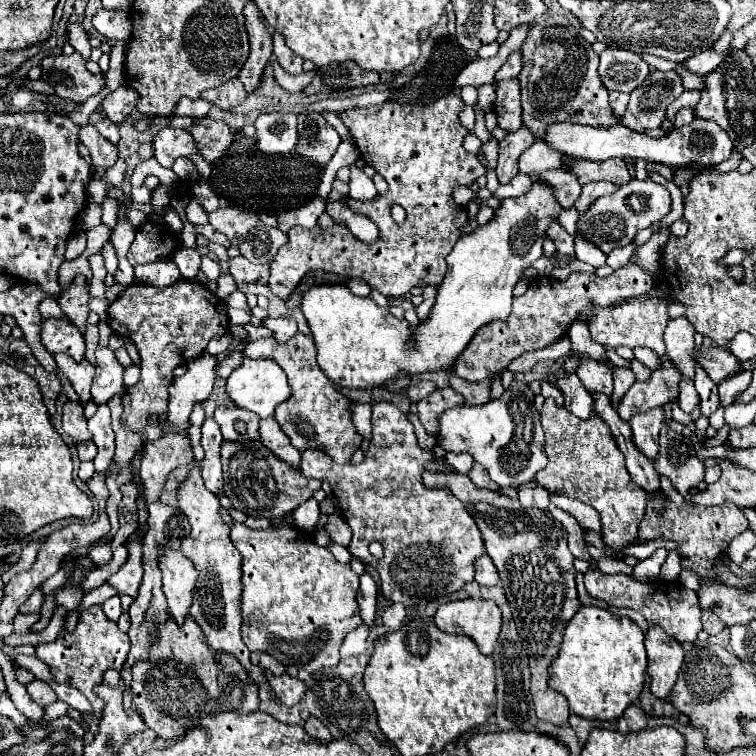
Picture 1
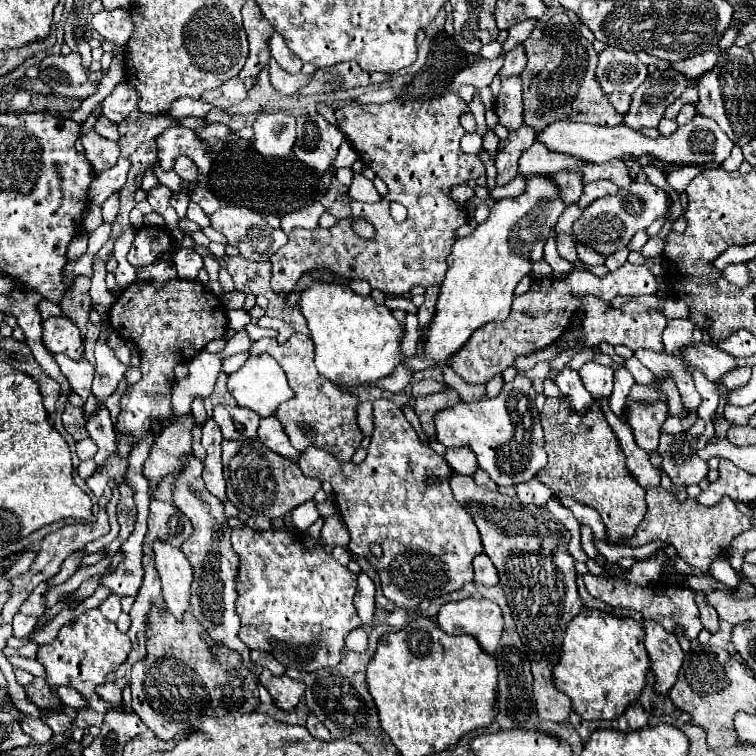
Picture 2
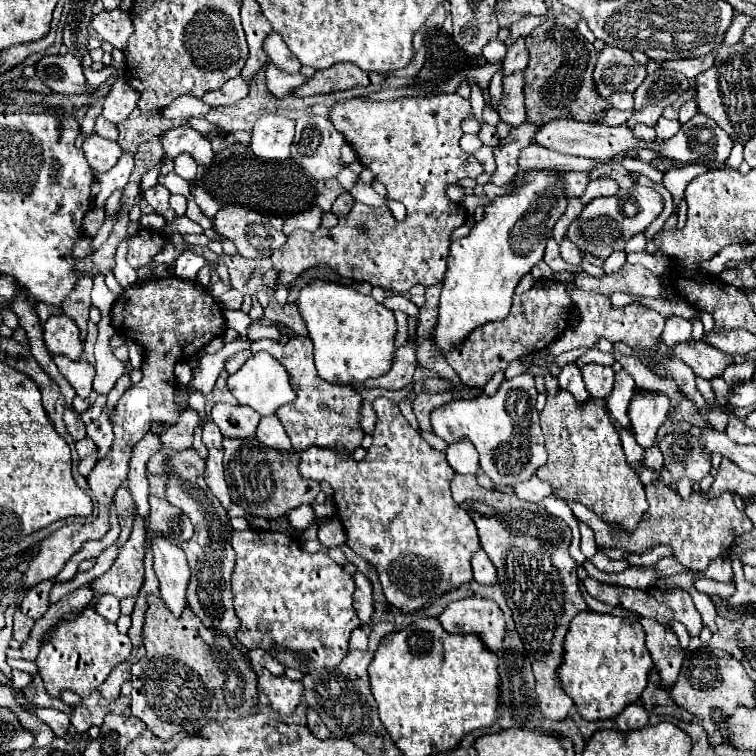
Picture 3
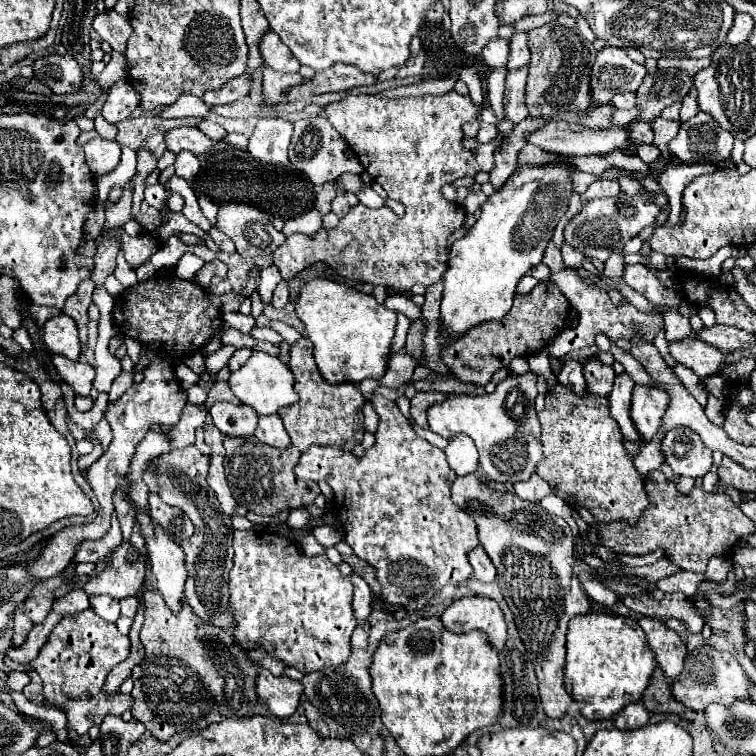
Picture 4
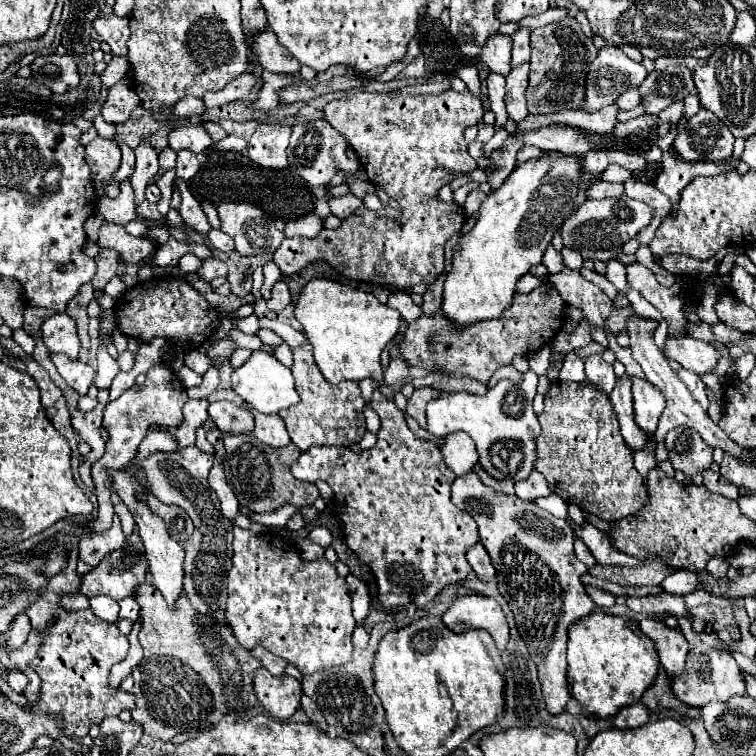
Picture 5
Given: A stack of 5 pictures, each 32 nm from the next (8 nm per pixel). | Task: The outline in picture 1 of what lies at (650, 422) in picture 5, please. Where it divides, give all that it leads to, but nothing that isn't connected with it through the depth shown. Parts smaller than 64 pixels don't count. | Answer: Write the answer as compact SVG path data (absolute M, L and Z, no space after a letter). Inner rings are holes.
M654 408L652 412L644 412L640 416L632 416L630 428L632 428L632 442L636 448L650 460L658 460L658 432L664 422L662 408Z

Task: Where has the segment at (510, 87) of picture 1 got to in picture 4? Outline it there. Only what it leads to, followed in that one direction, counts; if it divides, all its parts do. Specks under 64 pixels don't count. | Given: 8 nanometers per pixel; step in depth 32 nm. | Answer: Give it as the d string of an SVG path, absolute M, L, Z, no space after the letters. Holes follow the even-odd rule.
M518 68L516 72L508 72L506 76L506 92L504 92L504 118L512 124L522 122L528 116L526 104L524 104L524 80L526 80L528 68Z

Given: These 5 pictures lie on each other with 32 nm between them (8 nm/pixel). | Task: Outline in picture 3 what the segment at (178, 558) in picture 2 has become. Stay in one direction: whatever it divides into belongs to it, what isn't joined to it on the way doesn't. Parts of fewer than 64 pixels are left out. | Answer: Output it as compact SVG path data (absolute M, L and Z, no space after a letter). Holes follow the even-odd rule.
M160 536L160 540L152 540L154 552L154 572L160 580L160 596L168 610L180 618L182 610L188 608L186 588L190 582L190 568L182 548L168 544Z

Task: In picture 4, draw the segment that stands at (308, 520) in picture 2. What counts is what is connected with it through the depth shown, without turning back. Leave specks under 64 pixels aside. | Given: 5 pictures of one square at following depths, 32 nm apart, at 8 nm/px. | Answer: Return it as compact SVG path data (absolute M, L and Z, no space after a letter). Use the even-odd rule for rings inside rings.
M298 508L298 510L292 510L290 516L288 516L288 526L290 528L304 528L310 520L310 512L306 508Z

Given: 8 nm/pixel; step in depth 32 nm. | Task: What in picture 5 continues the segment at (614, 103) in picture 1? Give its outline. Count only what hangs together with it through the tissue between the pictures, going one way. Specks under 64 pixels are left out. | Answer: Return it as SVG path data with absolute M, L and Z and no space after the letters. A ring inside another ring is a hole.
M628 90L626 94L620 94L620 96L616 98L616 106L618 106L620 110L630 110L630 108L634 108L638 102L640 102L638 90Z

